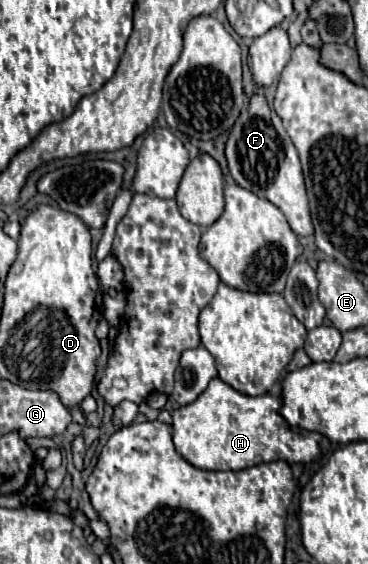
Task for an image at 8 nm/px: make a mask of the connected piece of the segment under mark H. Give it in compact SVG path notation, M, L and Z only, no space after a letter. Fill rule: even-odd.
M212 379L208 389L190 405L184 405L172 413L172 427L174 427L174 445L176 451L194 467L208 469L208 471L238 471L252 465L268 463L268 461L286 461L286 463L310 463L322 453L328 451L330 441L314 431L294 429L286 423L280 415L282 397L278 395L262 395L262 397L248 397L234 391L222 379Z

